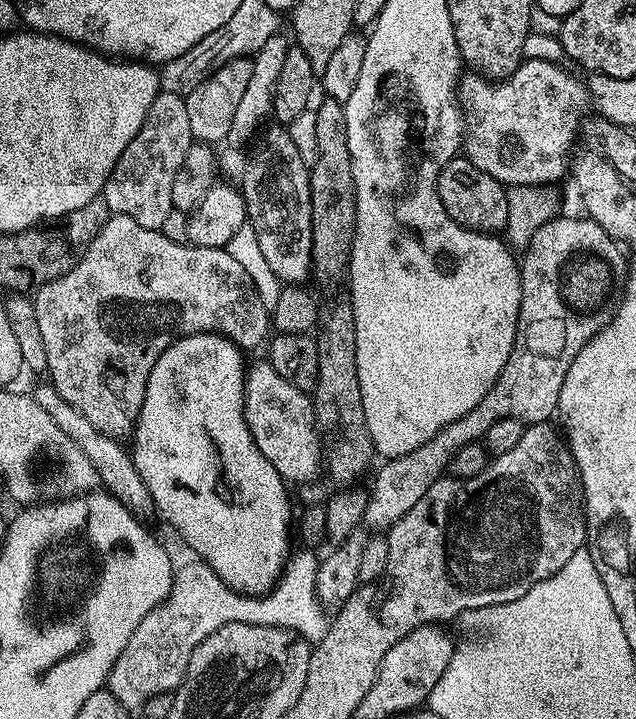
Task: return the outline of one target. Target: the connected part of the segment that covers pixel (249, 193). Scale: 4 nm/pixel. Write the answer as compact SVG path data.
M265 127L255 137L254 143L247 149L244 160L244 173L238 179L240 193L248 207L247 227L254 230L258 238L258 250L266 258L270 270L284 284L303 285L304 279L312 276L312 215L310 214L310 166L302 162L302 156L294 147L294 138L290 138L287 127Z

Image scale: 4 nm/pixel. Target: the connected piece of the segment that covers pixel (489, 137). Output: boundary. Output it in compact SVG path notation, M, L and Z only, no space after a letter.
M528 58L503 82L492 83L479 74L461 75L458 103L464 113L466 125L462 148L467 159L472 160L478 170L486 170L486 174L490 174L490 178L494 178L499 184L531 188L552 186L555 185L555 180L560 180L563 176L565 179L570 168L570 157L585 119L584 111L590 108L590 97L583 79L575 80L566 69L559 68L552 60Z

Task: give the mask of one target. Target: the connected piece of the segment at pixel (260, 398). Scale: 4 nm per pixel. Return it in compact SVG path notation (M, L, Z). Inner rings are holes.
M267 362L247 369L244 374L244 417L250 426L253 442L266 454L266 462L278 470L289 485L304 484L321 475L324 448L320 444L320 432L316 428L316 415L309 393L290 386L278 370Z

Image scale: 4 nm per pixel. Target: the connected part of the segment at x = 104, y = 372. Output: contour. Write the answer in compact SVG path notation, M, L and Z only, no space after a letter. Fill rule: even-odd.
M109 215L106 226L98 230L94 242L77 260L76 265L62 278L54 278L46 282L41 288L35 289L34 303L38 314L38 327L42 334L42 342L46 346L46 362L48 363L47 375L50 382L82 414L93 426L98 426L102 434L114 437L115 440L123 441L131 437L132 429L136 426L136 415L140 413L142 402L146 398L146 382L150 378L150 370L154 370L154 362L181 336L193 336L196 332L216 332L219 336L225 336L233 340L236 347L241 350L256 348L265 343L270 336L270 309L264 305L262 298L258 298L258 290L254 290L254 282L250 282L250 274L246 274L245 268L234 258L230 258L227 248L198 248L194 244L179 244L172 242L163 236L160 230L138 226L134 218L125 216Z

